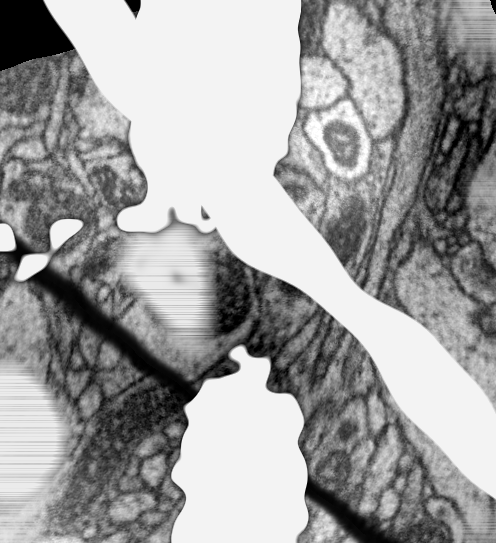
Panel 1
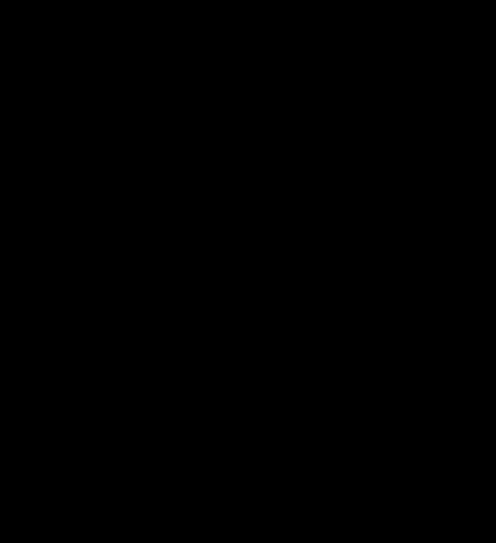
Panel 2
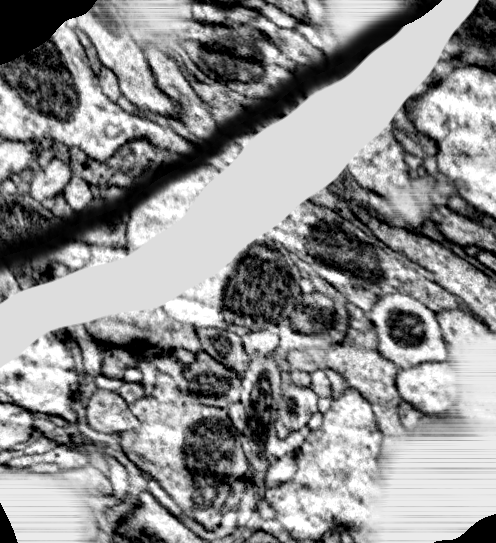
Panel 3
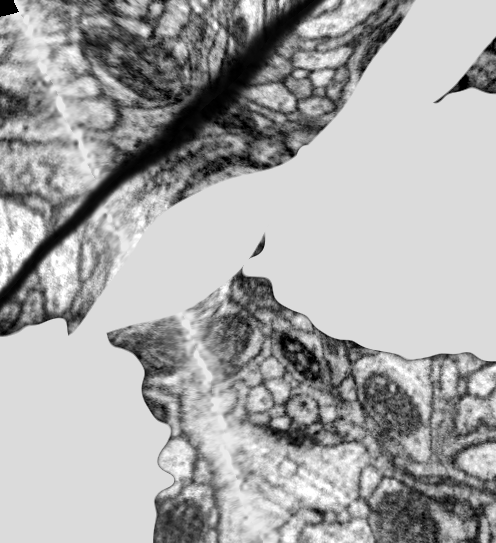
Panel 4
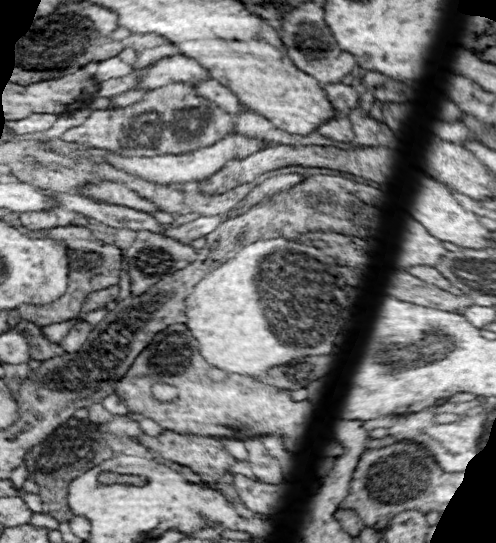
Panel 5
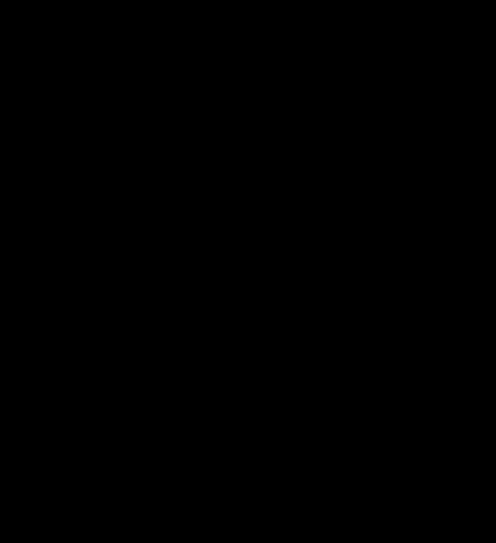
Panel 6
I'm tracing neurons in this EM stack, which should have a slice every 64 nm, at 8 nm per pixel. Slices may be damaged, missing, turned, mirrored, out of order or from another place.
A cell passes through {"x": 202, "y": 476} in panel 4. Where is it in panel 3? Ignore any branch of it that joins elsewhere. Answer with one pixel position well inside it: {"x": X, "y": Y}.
{"x": 409, "y": 418}

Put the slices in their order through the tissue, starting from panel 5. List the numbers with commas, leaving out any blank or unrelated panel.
5, 1, 3, 4

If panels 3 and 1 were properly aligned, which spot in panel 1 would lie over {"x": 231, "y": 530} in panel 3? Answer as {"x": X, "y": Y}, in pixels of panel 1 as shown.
{"x": 27, "y": 143}

